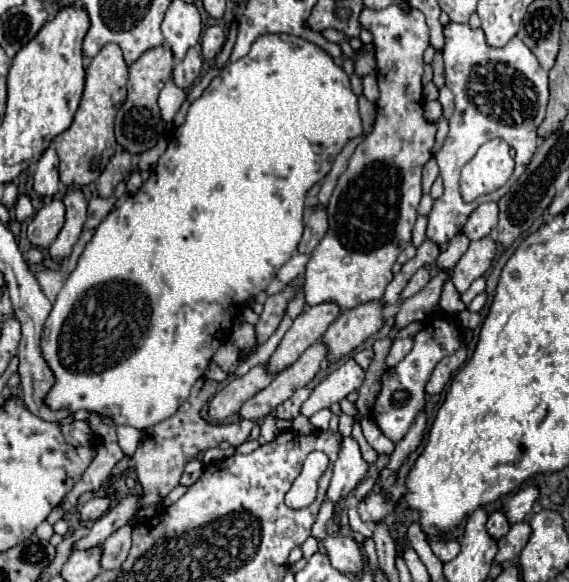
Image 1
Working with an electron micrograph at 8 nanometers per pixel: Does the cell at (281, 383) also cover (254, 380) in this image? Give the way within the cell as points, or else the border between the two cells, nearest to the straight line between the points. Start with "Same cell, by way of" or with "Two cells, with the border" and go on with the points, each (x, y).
Two cells, with the border (238, 415), (244, 402), (247, 402), (260, 390), (266, 388), (272, 382), (273, 375)

